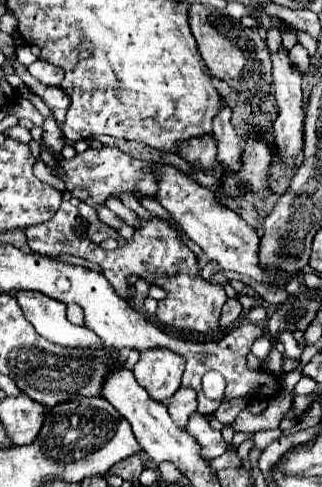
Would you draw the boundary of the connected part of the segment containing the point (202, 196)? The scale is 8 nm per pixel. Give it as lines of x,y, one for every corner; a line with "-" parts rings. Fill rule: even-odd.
155,163
155,169
159,169
159,191
157,201
171,213
171,217
183,227
187,237
197,243
203,249
203,255
197,257
199,271
209,263
217,261
225,271
241,273
249,279
263,281
267,275
263,275
263,269
259,267
259,235
253,227
249,227
235,211
221,205
213,191
207,187
201,187
191,177
181,173
179,169
171,165
159,165

